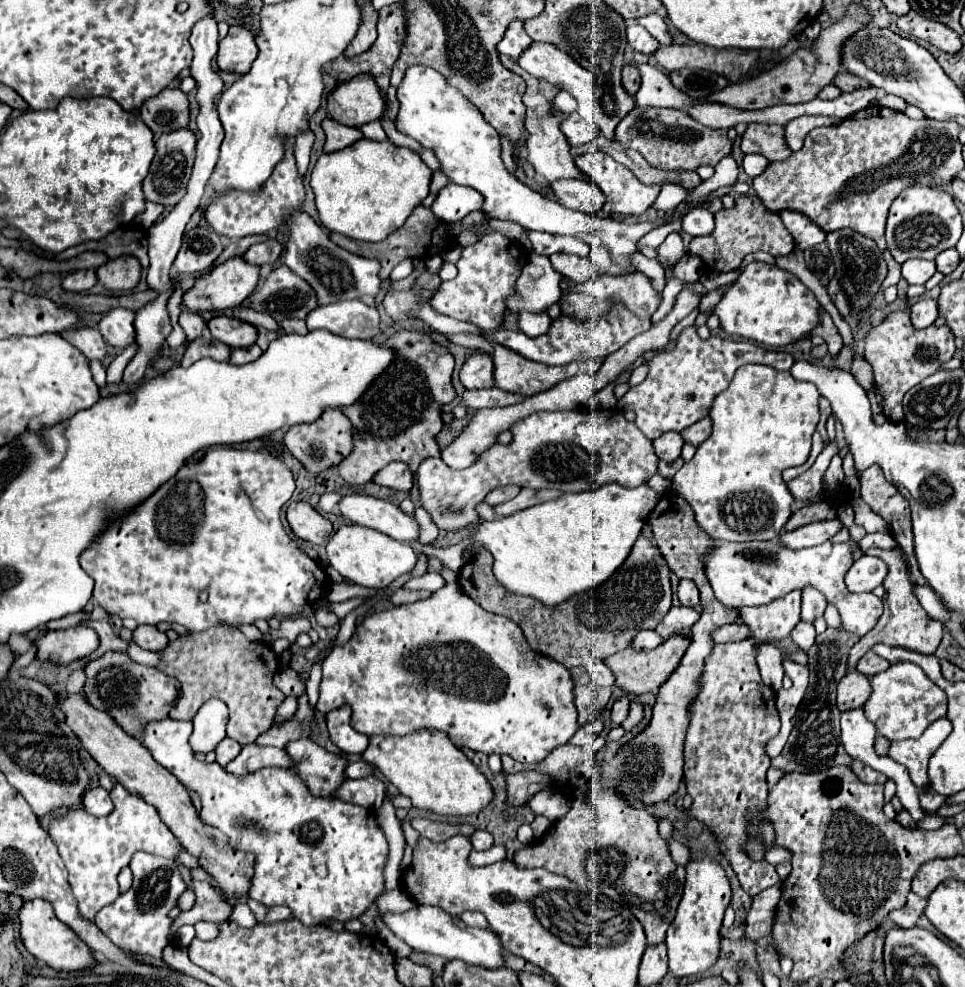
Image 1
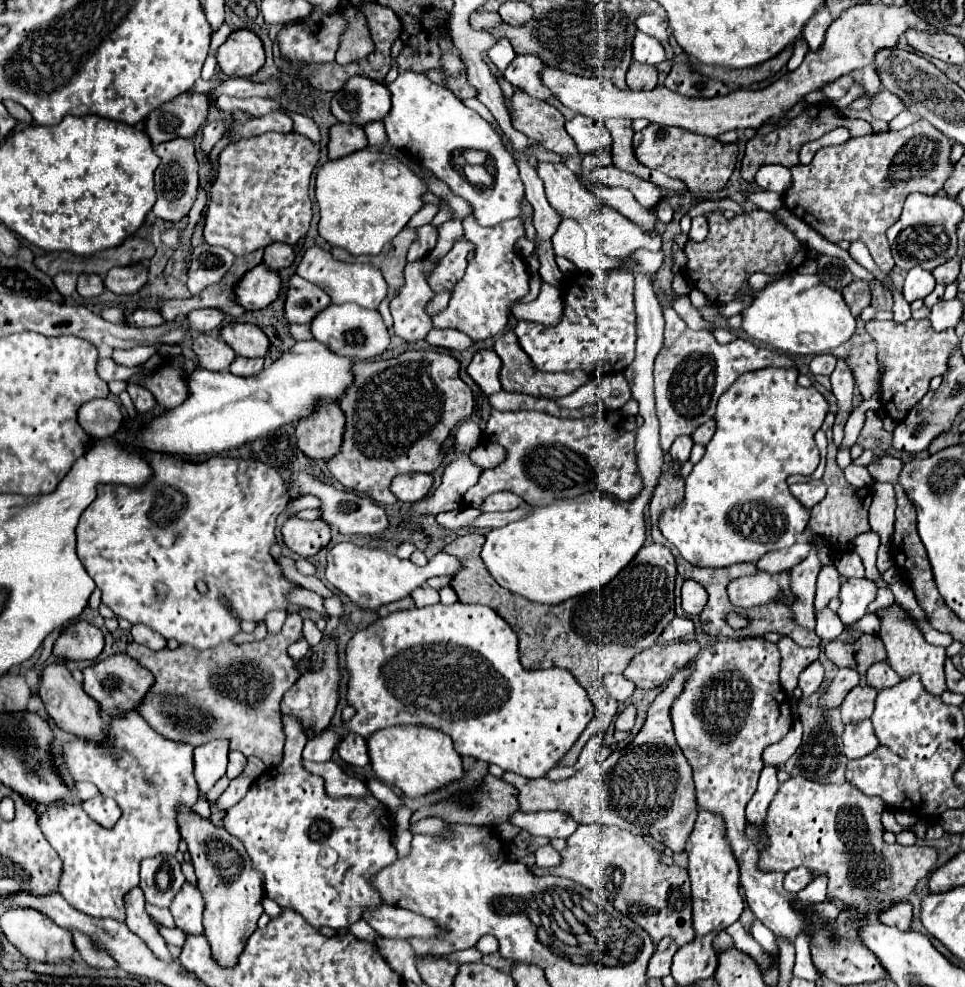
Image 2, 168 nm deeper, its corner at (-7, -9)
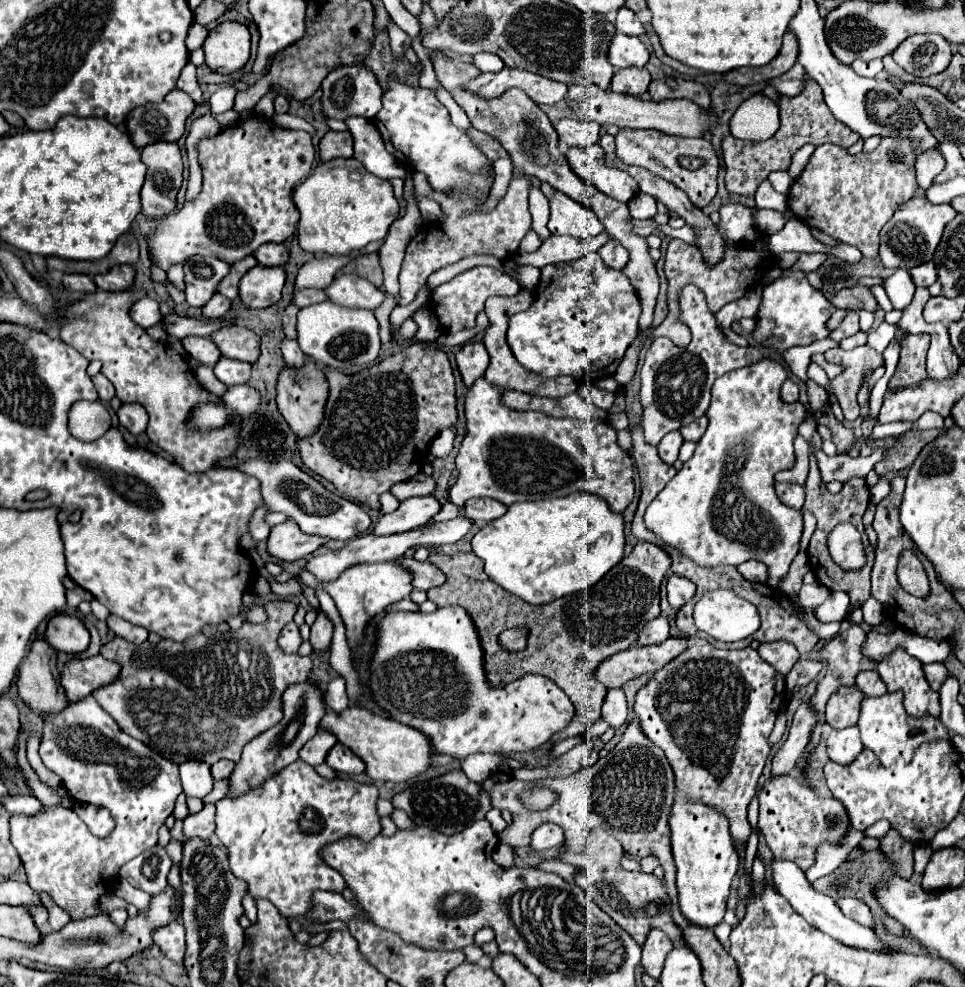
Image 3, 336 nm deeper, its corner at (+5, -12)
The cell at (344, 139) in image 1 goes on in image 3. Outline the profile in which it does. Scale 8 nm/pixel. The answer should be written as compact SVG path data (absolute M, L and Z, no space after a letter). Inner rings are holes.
M329 130L321 144L319 144L321 160L333 160L333 158L351 158L353 156L353 136L349 132L333 132Z

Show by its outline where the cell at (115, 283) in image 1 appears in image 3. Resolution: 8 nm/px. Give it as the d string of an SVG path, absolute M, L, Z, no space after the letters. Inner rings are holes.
M115 266L105 274L97 274L93 280L95 280L97 288L107 290L107 292L129 290L129 288L133 288L135 268L133 266Z

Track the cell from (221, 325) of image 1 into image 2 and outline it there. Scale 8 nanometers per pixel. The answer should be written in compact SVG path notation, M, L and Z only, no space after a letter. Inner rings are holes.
M229 323L219 329L219 337L243 357L265 357L269 349L267 335L251 323Z

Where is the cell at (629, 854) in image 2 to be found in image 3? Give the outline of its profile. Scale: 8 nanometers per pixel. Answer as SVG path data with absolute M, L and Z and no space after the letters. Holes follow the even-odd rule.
M595 828L589 832L587 838L587 858L595 860L593 866L589 868L579 868L579 874L575 876L575 884L585 890L593 898L593 902L607 912L625 932L633 936L633 940L645 940L651 928L663 930L673 942L681 940L681 930L671 918L671 900L665 892L665 886L659 878L653 874L643 874L643 872L627 872L619 866L619 860L625 856L621 842L607 834L601 828Z

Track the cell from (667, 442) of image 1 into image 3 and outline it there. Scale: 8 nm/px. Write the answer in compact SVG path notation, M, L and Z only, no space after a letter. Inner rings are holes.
M669 432L661 442L659 442L659 458L667 464L673 464L677 460L677 454L679 454L679 448L683 444L683 436L681 432Z

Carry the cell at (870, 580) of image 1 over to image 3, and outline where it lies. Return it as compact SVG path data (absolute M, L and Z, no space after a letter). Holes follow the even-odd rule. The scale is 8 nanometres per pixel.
M831 592L831 596L813 610L819 622L843 622L849 608L849 596L845 592Z

